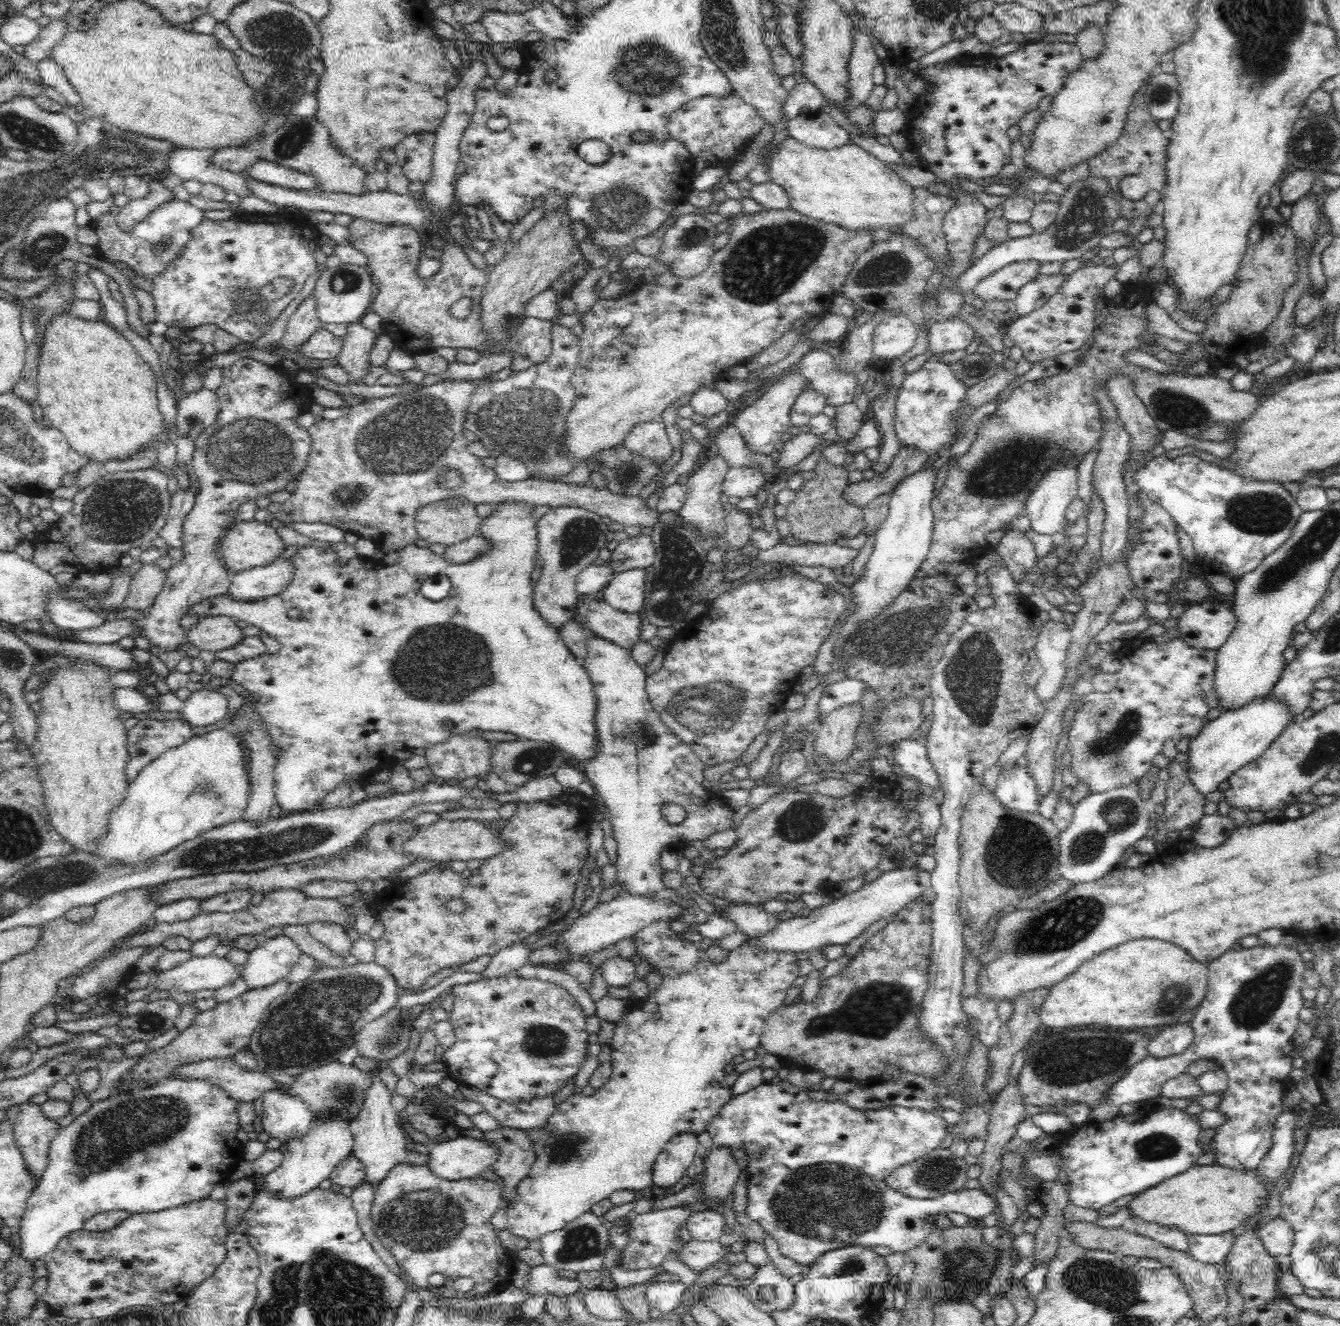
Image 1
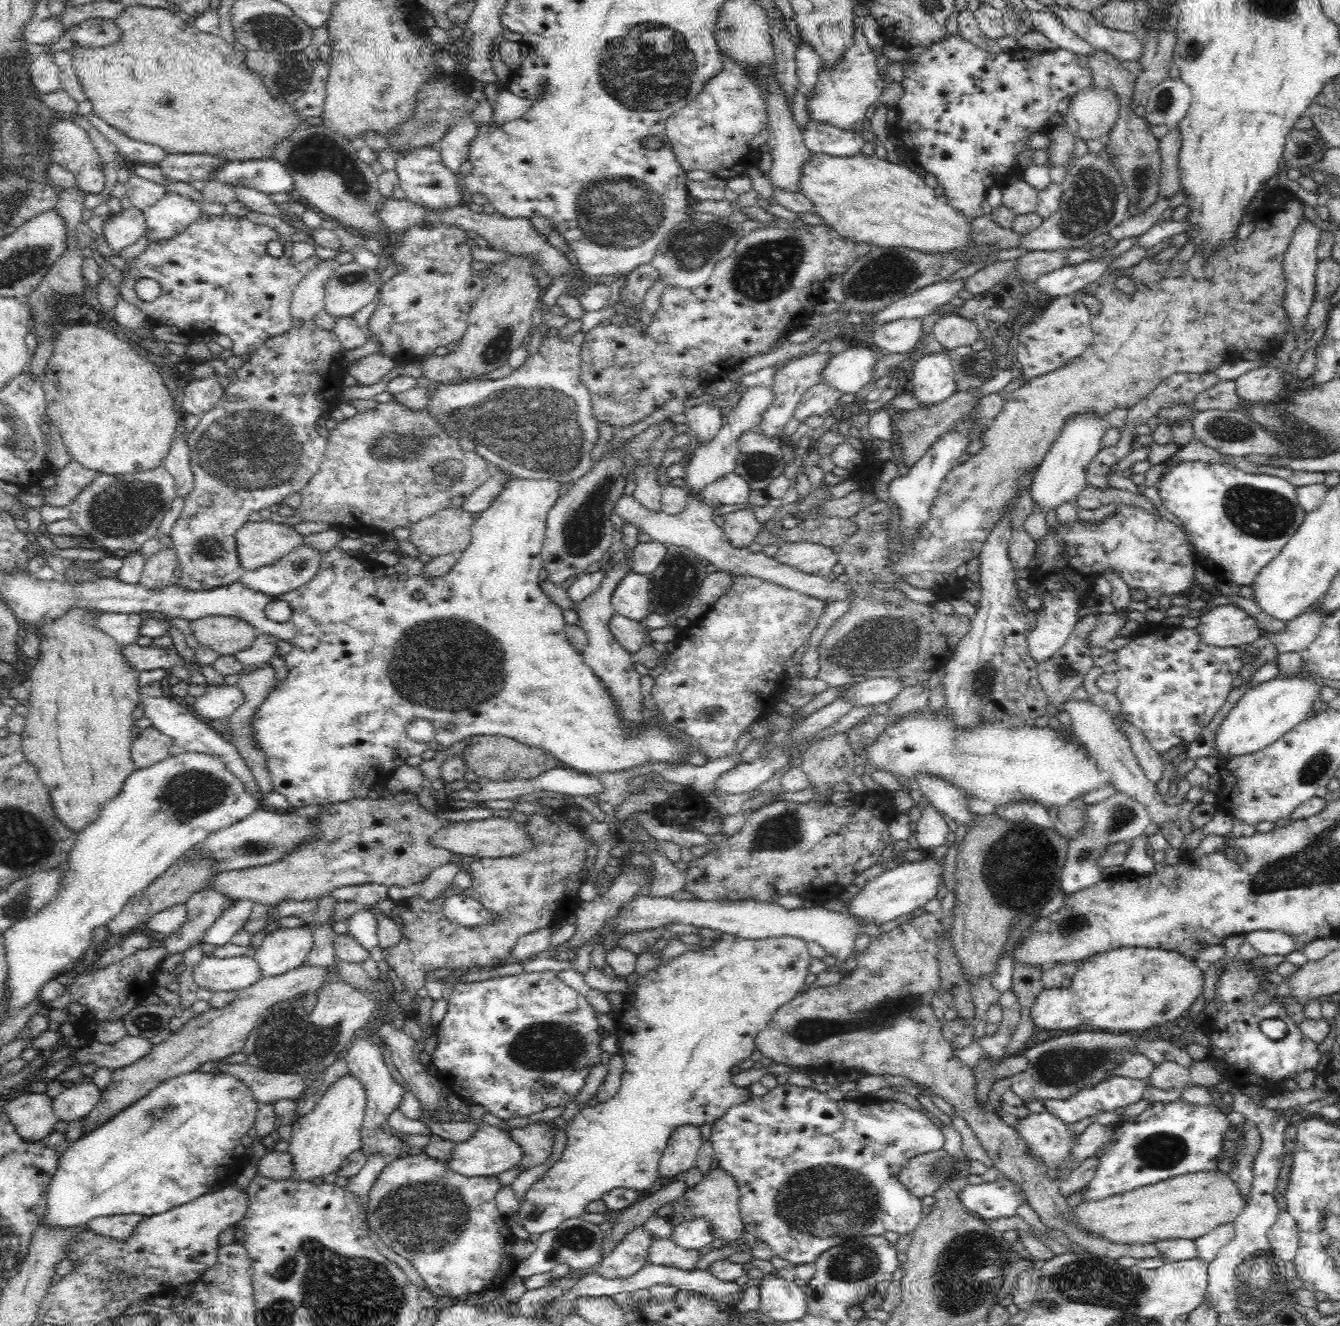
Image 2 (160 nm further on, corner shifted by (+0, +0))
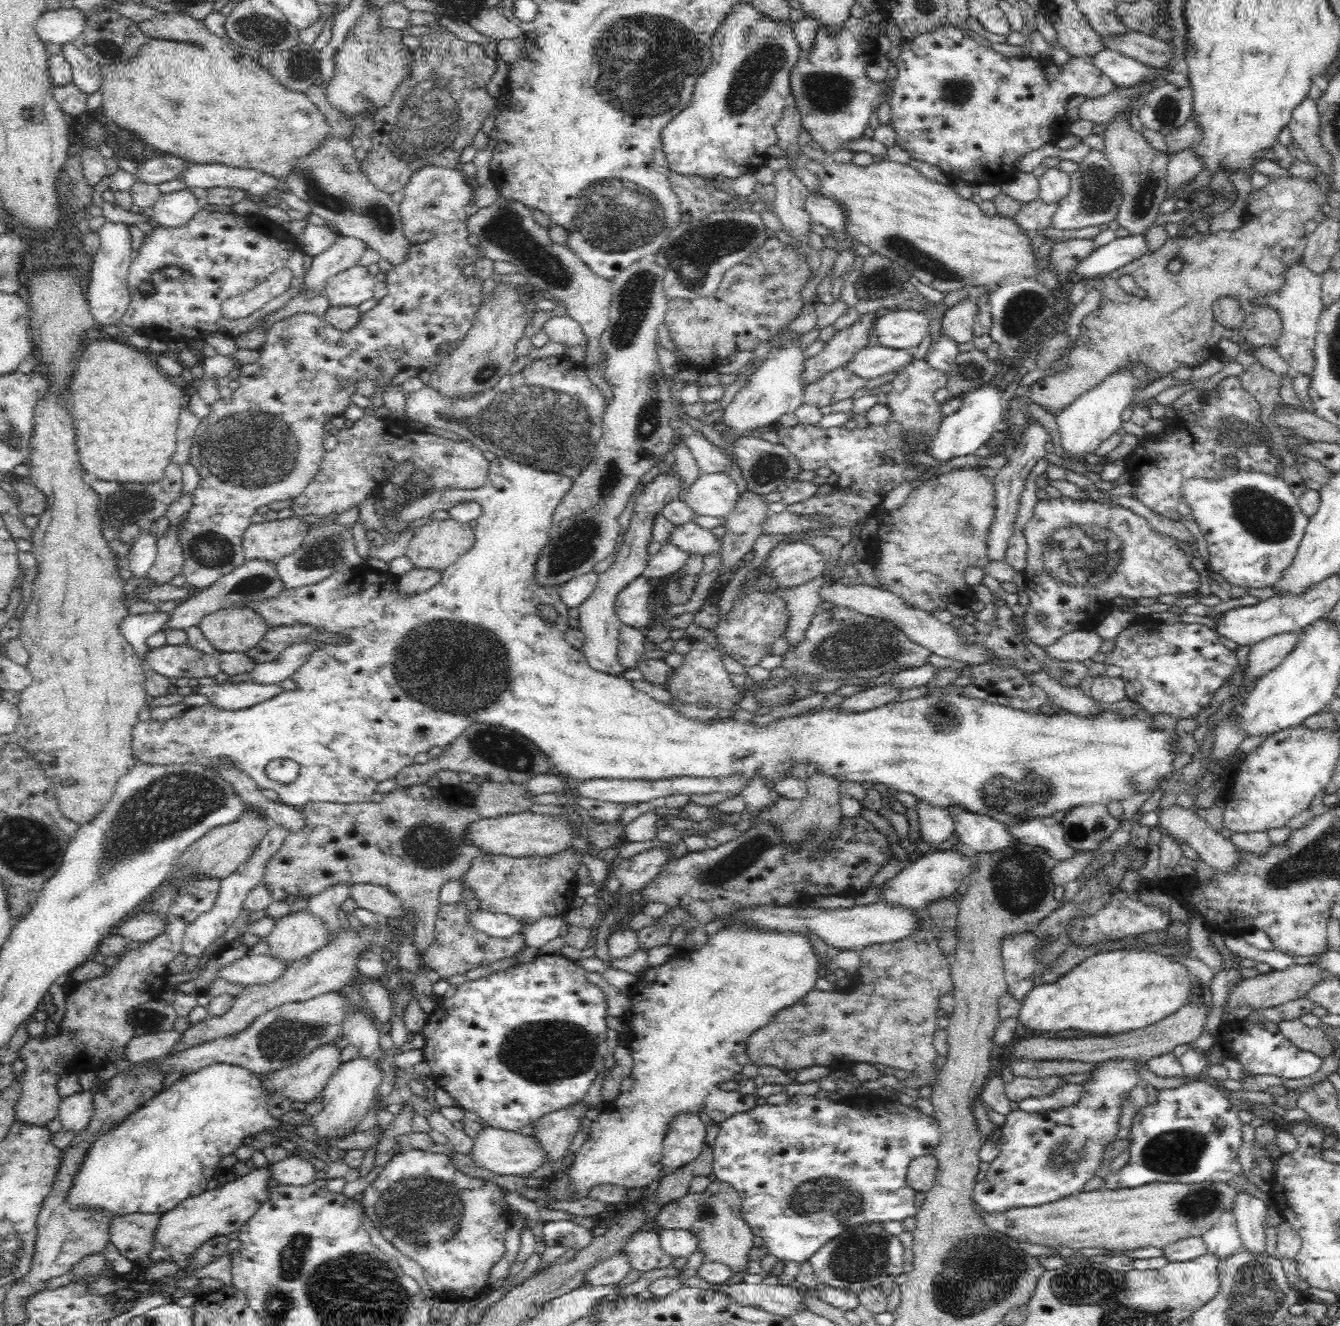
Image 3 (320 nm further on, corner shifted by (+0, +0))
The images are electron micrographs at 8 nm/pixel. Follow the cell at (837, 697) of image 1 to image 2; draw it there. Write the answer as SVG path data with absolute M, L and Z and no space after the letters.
M879 677L855 683L843 694L844 700L856 705L882 704L891 701L906 686L892 677Z

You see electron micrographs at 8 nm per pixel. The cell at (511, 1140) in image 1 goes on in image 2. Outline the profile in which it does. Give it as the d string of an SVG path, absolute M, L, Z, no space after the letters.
M539 1121L520 1128L514 1127L509 1132L524 1148L524 1160L518 1164L520 1168L529 1169L548 1160L553 1154L556 1129L558 1128L552 1121Z

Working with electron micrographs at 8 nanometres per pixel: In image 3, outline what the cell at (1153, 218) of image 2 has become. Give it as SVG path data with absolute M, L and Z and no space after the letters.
M1195 147L1178 150L1174 154L1167 153L1166 158L1168 159L1166 175L1168 192L1166 196L1172 197L1182 182L1186 182L1202 172L1204 163L1197 156Z

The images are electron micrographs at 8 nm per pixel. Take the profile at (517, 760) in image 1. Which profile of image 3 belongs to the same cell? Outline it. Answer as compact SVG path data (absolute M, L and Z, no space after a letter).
M474 722L466 727L450 744L442 747L436 757L429 757L424 763L412 763L405 766L396 776L397 787L409 787L417 784L426 784L438 772L450 770L454 772L469 772L481 776L495 783L525 783L538 775L556 775L547 754L542 752L536 744L525 736L506 728L500 724L484 724Z

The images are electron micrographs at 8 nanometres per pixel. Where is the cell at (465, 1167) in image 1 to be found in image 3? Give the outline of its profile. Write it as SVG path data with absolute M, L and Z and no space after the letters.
M483 1126L483 1129L474 1139L474 1152L472 1152L472 1162L476 1166L481 1166L494 1174L500 1176L522 1176L532 1174L548 1161L548 1155L544 1153L544 1148L536 1140L536 1137L523 1135L518 1131L505 1131Z

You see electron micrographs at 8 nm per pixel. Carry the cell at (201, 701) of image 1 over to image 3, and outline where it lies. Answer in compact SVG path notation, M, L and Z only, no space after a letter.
M253 681L240 684L215 684L212 686L197 686L196 694L208 696L209 702L224 710L242 710L261 702L270 700L274 695L282 694L286 689L277 684L260 684Z

